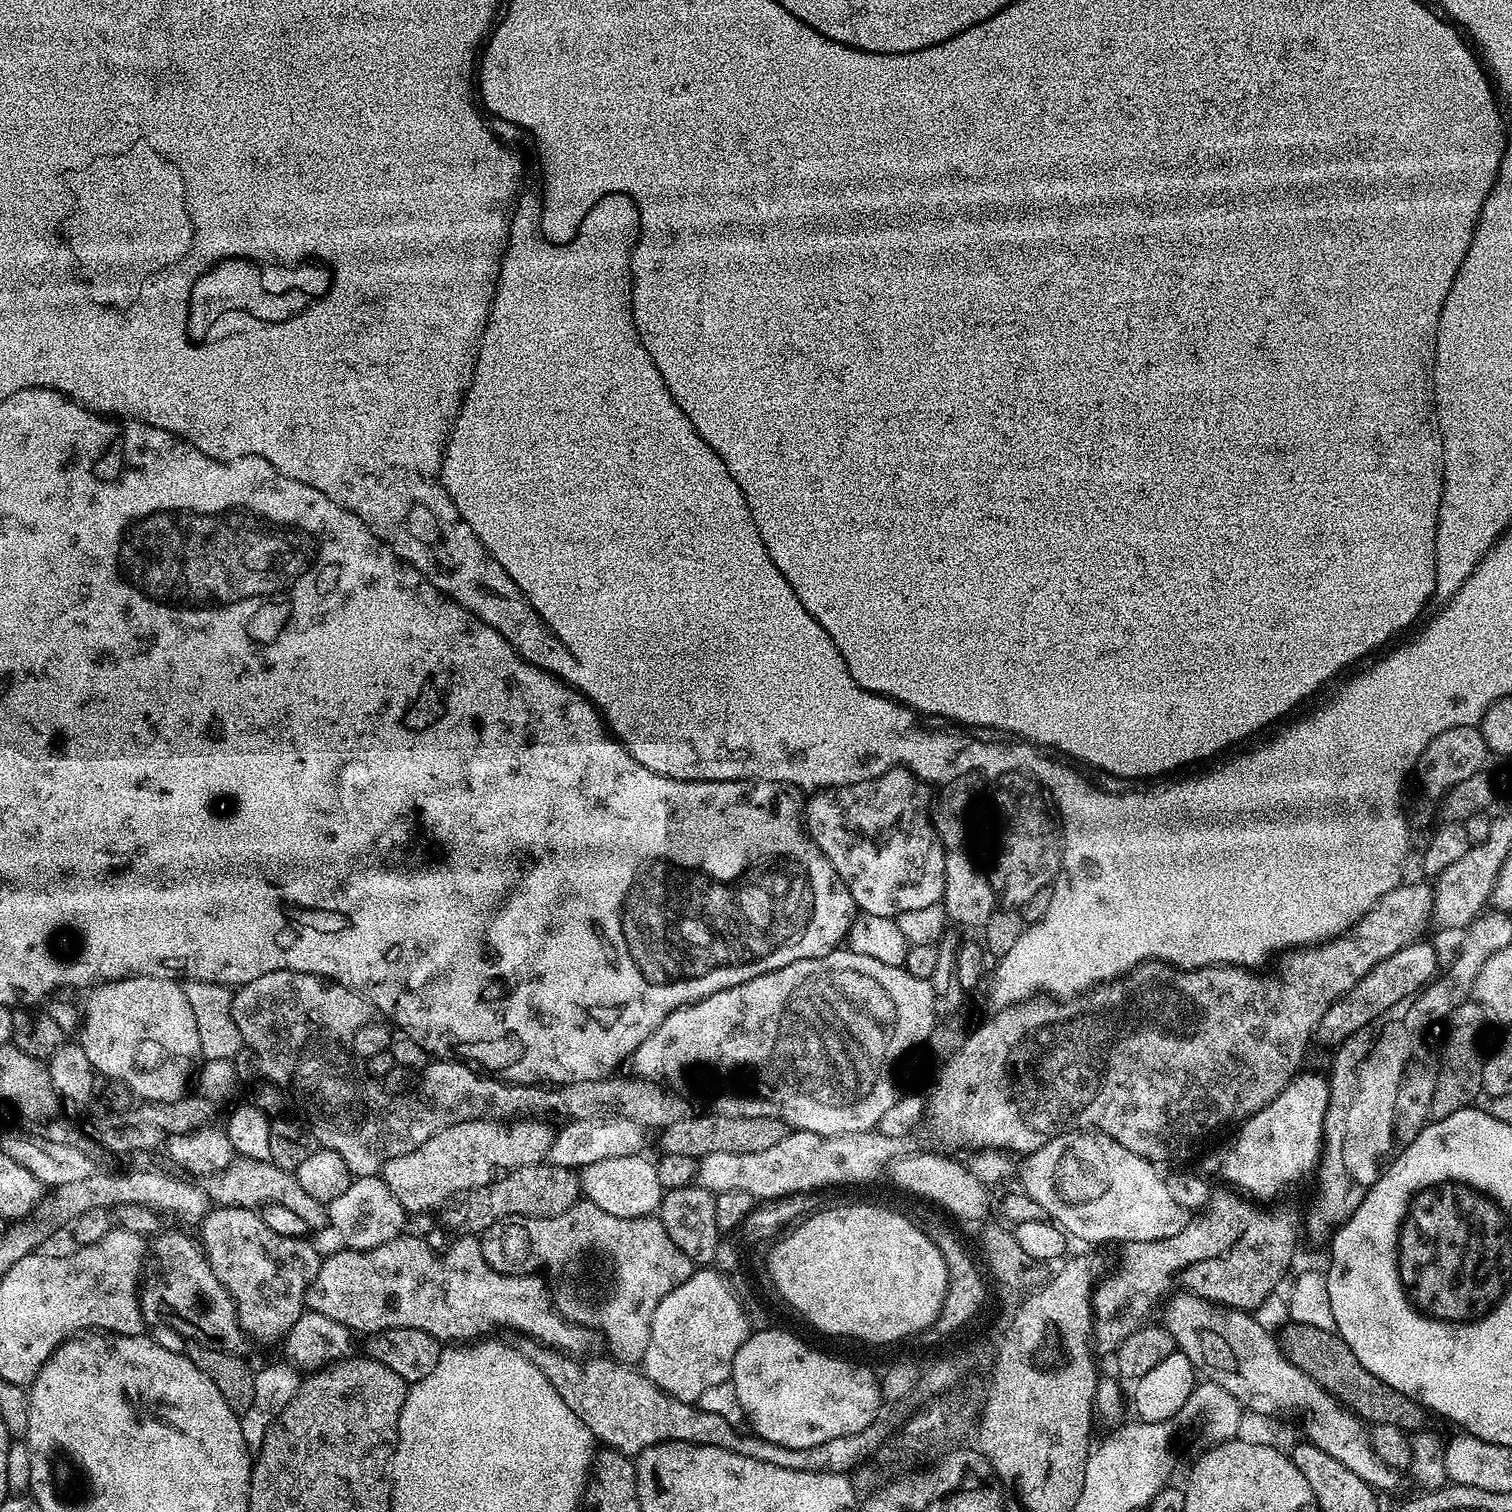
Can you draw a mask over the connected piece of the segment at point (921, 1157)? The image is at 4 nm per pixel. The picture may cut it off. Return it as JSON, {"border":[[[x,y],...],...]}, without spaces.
{"border":[[[934,1152],[906,1154],[894,1158],[888,1166],[888,1175],[890,1174],[900,1189],[920,1196],[926,1199],[923,1201],[932,1203],[962,1220],[978,1220],[983,1216],[988,1208],[987,1187],[973,1175],[964,1162],[960,1163]]]}

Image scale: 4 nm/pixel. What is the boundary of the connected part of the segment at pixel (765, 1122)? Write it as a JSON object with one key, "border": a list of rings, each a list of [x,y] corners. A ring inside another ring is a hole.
{"border":[[[689,1114],[682,1118],[682,1122],[674,1122],[666,1126],[660,1133],[661,1149],[670,1154],[686,1154],[701,1158],[708,1154],[755,1154],[760,1150],[767,1150],[776,1146],[786,1138],[790,1129],[776,1116],[759,1116],[746,1118],[745,1116],[726,1116],[711,1114],[712,1116],[696,1116]]]}

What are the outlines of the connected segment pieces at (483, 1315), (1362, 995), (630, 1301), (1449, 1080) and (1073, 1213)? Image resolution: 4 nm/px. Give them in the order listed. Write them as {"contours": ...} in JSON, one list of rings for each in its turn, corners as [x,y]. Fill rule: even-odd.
{"contours":[[[[401,1234],[389,1244],[379,1244],[365,1252],[339,1250],[325,1255],[320,1268],[314,1274],[310,1286],[304,1295],[305,1305],[311,1311],[322,1314],[353,1333],[371,1334],[382,1330],[426,1330],[434,1339],[441,1342],[472,1342],[484,1338],[487,1332],[495,1328],[513,1328],[524,1336],[529,1336],[540,1346],[563,1352],[572,1358],[580,1358],[592,1344],[593,1335],[584,1327],[564,1320],[557,1305],[552,1305],[548,1290],[542,1284],[536,1284],[537,1277],[507,1276],[495,1272],[484,1261],[480,1245],[471,1235],[464,1234],[452,1244],[449,1252],[439,1256],[430,1245],[416,1236]]],[[[1424,942],[1410,943],[1402,950],[1390,954],[1390,958],[1378,962],[1378,966],[1370,970],[1370,974],[1366,974],[1350,991],[1337,998],[1330,1006],[1330,1010],[1322,1014],[1322,1022],[1318,1022],[1314,1033],[1315,1039],[1321,1040],[1324,1044],[1340,1044],[1348,1039],[1351,1041],[1356,1036],[1355,1032],[1363,1033],[1381,1019],[1379,1016],[1383,1012],[1390,1011],[1395,1004],[1403,1005],[1425,984],[1432,983],[1437,975],[1436,948],[1432,944],[1422,943]]],[[[587,1198],[570,1206],[572,1216],[576,1216],[576,1228],[572,1228],[572,1248],[568,1256],[600,1256],[600,1264],[608,1268],[612,1276],[612,1292],[604,1300],[604,1308],[596,1312],[597,1333],[612,1347],[611,1355],[625,1366],[641,1363],[650,1342],[650,1330],[654,1310],[662,1298],[672,1291],[668,1284],[676,1288],[692,1277],[694,1263],[670,1240],[663,1224],[655,1215],[618,1218],[606,1214],[594,1206]]],[[[1472,998],[1457,1004],[1446,1017],[1448,1029],[1444,1032],[1444,1065],[1435,1077],[1436,1089],[1433,1092],[1431,1115],[1437,1120],[1446,1118],[1458,1110],[1469,1107],[1475,1096],[1481,1095],[1480,1077],[1478,1075],[1478,1056],[1476,1060],[1476,1043],[1484,1032],[1484,1023],[1490,1020],[1490,1013],[1483,1004]]],[[[1059,1132],[1038,1150],[1027,1153],[1023,1160],[1019,1187],[1030,1198],[1034,1198],[1034,1202],[1038,1202],[1069,1237],[1077,1236],[1088,1243],[1085,1245],[1100,1246],[1096,1244],[1108,1244],[1111,1240],[1120,1240],[1119,1243],[1125,1245],[1170,1238],[1171,1235],[1178,1234],[1189,1222],[1189,1213],[1170,1198],[1165,1177],[1156,1173],[1157,1165],[1126,1150],[1126,1146],[1122,1146],[1114,1136],[1107,1136],[1105,1132]]]]}

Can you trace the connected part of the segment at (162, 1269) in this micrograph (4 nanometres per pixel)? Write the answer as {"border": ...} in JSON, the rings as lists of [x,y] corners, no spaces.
{"border":[[[161,1231],[151,1241],[146,1252],[147,1260],[142,1273],[142,1283],[138,1289],[140,1311],[144,1313],[145,1325],[161,1324],[164,1328],[173,1328],[185,1336],[185,1341],[193,1344],[204,1344],[208,1348],[221,1348],[224,1352],[235,1353],[245,1333],[240,1327],[236,1301],[232,1295],[218,1282],[218,1278],[210,1270],[208,1260],[199,1248],[195,1239],[190,1240],[182,1232]]]}

